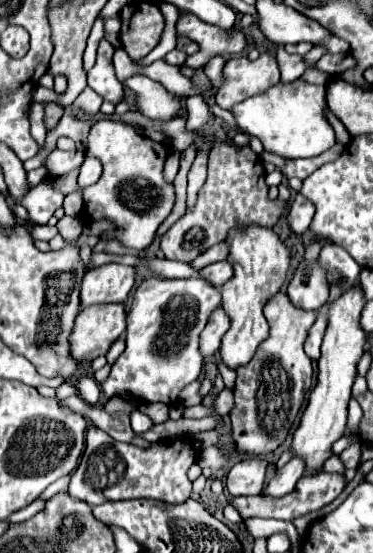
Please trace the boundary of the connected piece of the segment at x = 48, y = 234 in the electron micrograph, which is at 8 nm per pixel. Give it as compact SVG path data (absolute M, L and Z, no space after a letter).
M33 225L31 229L31 237L33 239L41 239L41 241L49 241L57 235L57 227L51 225Z

